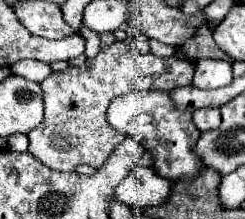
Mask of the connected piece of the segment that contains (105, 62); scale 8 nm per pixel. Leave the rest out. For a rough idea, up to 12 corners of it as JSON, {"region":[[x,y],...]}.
{"region":[[116,41],[52,73],[28,151],[46,167],[102,167],[124,141],[108,121],[130,89],[190,85],[180,57]]}

